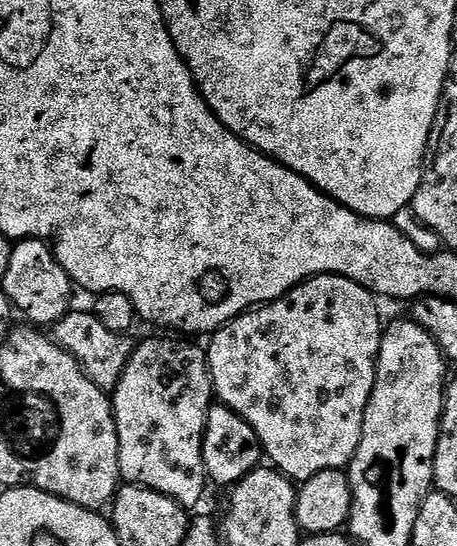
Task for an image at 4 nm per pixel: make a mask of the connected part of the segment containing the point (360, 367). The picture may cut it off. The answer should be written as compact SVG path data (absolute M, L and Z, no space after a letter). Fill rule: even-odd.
M320 274L316 278L310 278L300 283L300 285L294 287L294 289L288 291L287 294L283 294L281 298L276 299L275 302L270 302L262 306L257 306L251 310L246 310L244 313L239 314L237 318L232 319L231 322L227 322L226 325L220 327L211 335L210 341L212 343L206 346L206 353L208 356L208 371L212 373L212 389L215 397L219 399L223 405L230 407L234 412L238 412L242 416L242 420L246 420L246 424L250 424L250 428L254 428L254 432L258 436L260 441L261 451L266 455L273 467L279 470L280 473L285 474L287 478L292 479L293 483L302 484L306 480L310 480L314 476L318 476L318 472L326 472L327 470L344 470L352 463L352 458L358 452L358 444L362 440L362 424L364 423L364 417L366 416L366 404L370 400L372 395L372 389L376 383L376 361L380 355L380 340L382 337L382 322L380 326L380 310L376 307L377 299L374 297L372 291L367 290L364 286L359 286L354 280L344 278L340 274Z

